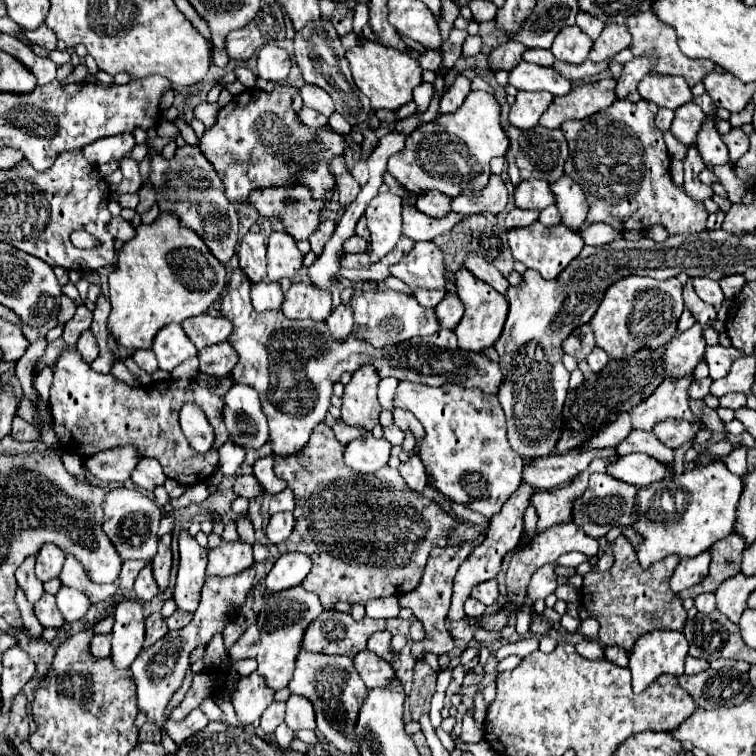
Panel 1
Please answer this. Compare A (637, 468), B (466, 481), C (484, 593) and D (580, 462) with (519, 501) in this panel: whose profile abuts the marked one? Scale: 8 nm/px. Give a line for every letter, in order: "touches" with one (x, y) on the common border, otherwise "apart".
A: apart
B: touches (505, 502)
C: touches (480, 583)
D: touches (527, 484)

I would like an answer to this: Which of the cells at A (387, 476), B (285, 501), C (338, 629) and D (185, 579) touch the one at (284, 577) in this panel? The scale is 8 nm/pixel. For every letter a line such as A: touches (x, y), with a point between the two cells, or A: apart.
A: touches (303, 553)
B: apart
C: apart
D: apart

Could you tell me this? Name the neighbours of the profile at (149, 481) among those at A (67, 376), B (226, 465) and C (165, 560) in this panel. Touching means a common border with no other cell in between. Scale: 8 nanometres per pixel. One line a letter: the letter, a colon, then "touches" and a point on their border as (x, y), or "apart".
A: touches (158, 462)
B: apart
C: apart

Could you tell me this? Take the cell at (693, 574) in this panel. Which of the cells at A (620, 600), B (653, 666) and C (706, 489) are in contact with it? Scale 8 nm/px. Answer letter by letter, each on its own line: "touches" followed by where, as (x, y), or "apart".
A: touches (671, 578)
B: apart
C: touches (695, 556)

